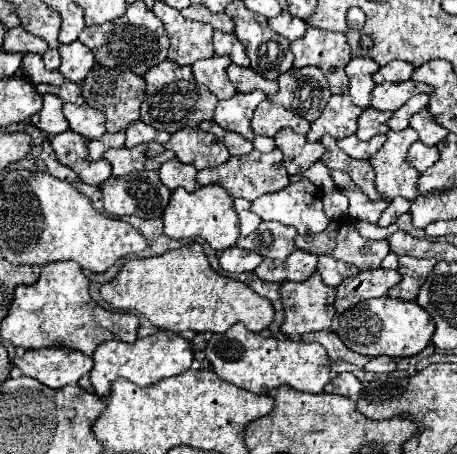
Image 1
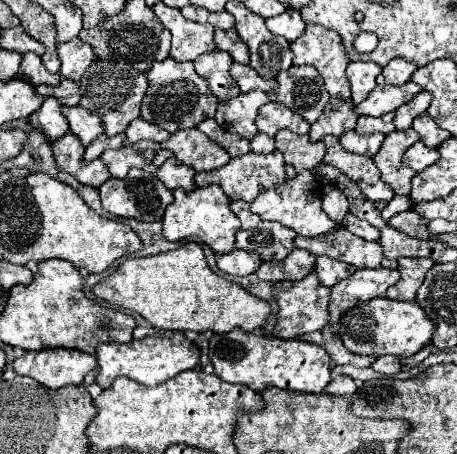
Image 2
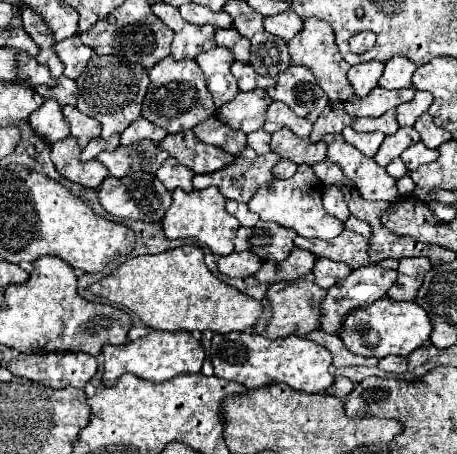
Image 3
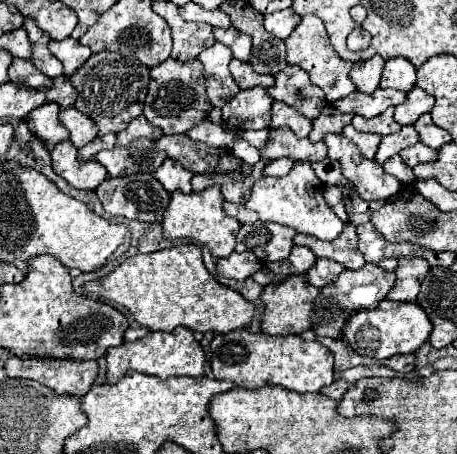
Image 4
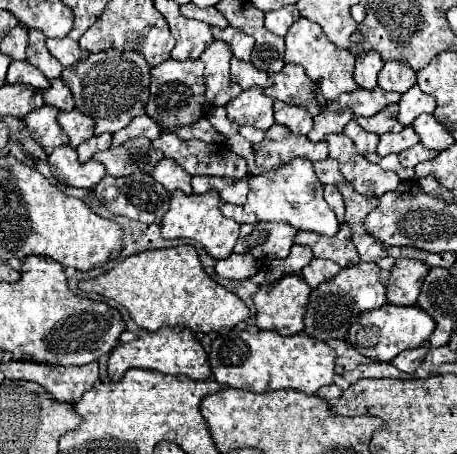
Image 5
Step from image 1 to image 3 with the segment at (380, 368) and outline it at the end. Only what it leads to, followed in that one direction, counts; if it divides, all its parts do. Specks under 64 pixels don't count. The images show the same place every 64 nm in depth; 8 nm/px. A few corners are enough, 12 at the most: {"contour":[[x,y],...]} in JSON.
{"contour":[[386,356],[378,368],[404,374],[408,370],[408,358]]}

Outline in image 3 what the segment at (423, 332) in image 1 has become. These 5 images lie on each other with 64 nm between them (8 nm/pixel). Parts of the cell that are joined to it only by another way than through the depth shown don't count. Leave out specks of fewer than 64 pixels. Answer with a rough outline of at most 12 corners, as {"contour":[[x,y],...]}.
{"contour":[[380,298],[338,336],[354,354],[408,356],[432,322],[416,302]]}

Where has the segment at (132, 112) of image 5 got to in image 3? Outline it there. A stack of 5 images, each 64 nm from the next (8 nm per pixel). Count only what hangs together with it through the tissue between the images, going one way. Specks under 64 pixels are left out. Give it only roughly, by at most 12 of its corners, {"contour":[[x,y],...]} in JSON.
{"contour":[[92,56],[76,78],[78,110],[102,138],[140,118],[140,64]]}

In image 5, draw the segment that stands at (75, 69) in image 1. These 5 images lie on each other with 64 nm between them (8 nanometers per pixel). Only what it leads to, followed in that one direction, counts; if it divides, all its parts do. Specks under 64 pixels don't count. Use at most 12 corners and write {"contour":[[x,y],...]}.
{"contour":[[72,38],[46,40],[50,54],[72,66],[88,56]]}

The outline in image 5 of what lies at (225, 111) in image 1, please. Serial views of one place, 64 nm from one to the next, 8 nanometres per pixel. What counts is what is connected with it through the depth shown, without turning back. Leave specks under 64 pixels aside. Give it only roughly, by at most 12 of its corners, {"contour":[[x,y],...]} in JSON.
{"contour":[[260,86],[240,92],[228,118],[268,130],[274,124],[274,100]]}

